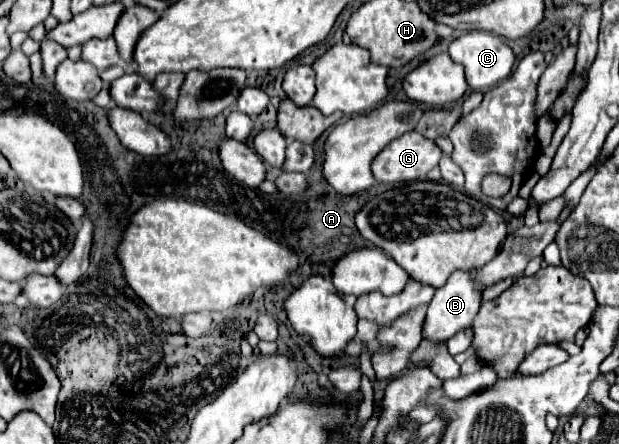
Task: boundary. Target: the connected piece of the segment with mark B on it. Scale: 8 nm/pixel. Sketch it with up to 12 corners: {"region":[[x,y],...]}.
{"region":[[453,272],[429,302],[423,338],[467,330],[481,306],[475,272]]}

